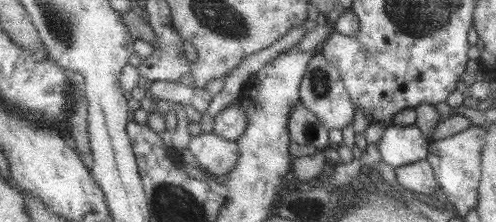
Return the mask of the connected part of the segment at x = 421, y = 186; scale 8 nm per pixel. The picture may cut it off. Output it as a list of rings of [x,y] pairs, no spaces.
[[[421,159],[395,169],[396,180],[415,194],[434,197],[435,191],[438,189],[438,182],[434,175],[434,170],[427,159]]]

